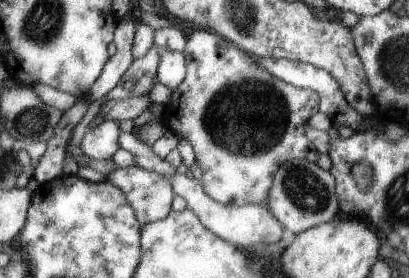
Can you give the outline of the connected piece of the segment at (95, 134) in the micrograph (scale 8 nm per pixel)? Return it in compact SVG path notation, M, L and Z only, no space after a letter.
M106 119L97 128L88 130L82 142L84 154L98 161L113 160L121 150L122 132L120 121Z

